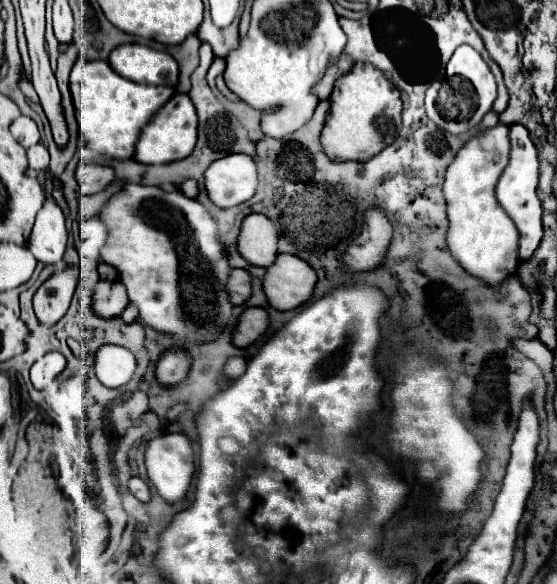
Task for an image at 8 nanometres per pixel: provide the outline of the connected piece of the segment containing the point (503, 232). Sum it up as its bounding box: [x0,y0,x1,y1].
[444,125,520,285]

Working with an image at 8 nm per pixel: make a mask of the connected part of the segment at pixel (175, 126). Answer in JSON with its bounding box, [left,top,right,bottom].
[134,93,198,165]

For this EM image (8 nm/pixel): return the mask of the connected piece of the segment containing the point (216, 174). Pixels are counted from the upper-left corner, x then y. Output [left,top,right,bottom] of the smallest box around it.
[206,155,258,207]

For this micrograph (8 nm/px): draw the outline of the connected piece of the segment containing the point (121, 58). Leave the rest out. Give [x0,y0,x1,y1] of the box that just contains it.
[110,43,178,85]

